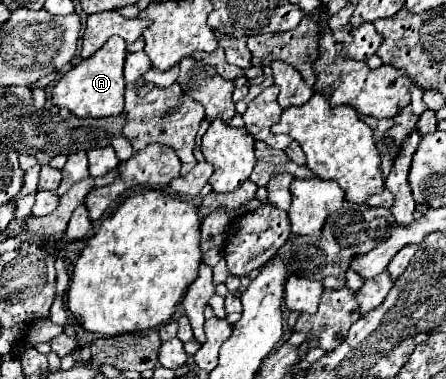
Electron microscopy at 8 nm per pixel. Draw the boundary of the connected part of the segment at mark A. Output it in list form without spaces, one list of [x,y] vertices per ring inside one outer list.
[[[111,37],[93,57],[81,61],[71,71],[67,71],[53,87],[53,105],[69,109],[77,117],[111,117],[123,111],[123,63],[125,63],[125,41],[121,37]]]

